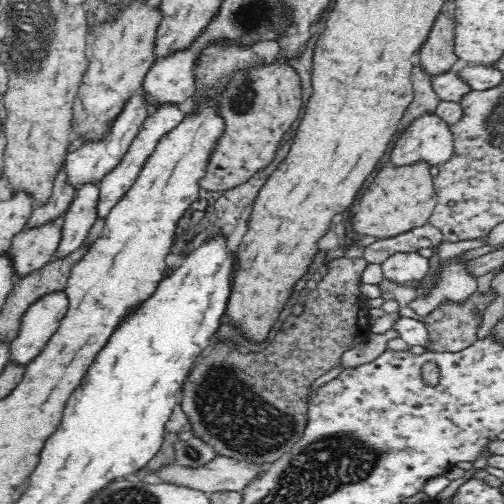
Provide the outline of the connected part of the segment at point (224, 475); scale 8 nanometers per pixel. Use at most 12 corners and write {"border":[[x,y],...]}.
{"border":[[215,456],[202,466],[163,464],[164,484],[239,492],[269,464]]}

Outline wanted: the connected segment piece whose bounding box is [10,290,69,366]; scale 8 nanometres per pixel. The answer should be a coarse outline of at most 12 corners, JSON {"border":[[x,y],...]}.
{"border":[[65,290],[22,313],[10,358],[25,366],[69,308]]}

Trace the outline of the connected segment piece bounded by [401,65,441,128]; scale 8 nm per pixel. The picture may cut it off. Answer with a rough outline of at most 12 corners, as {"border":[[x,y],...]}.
{"border":[[414,66],[413,100],[402,117],[402,128],[435,114],[441,102],[431,77]]}

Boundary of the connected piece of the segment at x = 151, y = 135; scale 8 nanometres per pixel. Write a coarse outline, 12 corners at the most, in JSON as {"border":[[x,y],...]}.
{"border":[[178,103],[152,107],[126,154],[99,180],[98,217],[136,182],[158,142],[182,124]]}

